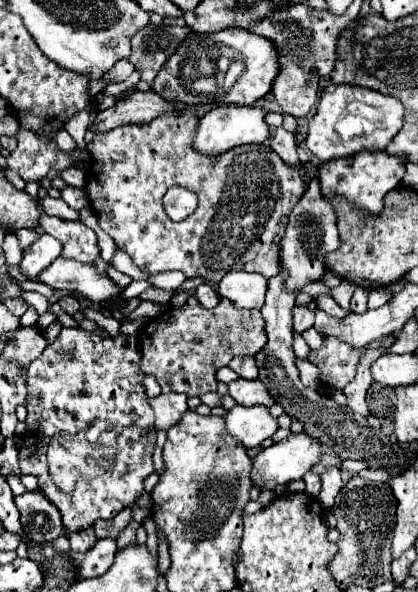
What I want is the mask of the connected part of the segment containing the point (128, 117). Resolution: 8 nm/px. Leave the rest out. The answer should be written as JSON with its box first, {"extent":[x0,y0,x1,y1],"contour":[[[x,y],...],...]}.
{"extent":[92,89,178,131],"contour":[[[152,89],[136,91],[126,99],[118,101],[114,107],[106,111],[98,111],[92,127],[96,131],[110,131],[114,127],[128,125],[128,123],[148,125],[154,117],[160,117],[162,113],[178,113],[178,109],[170,101],[154,93]]]}

